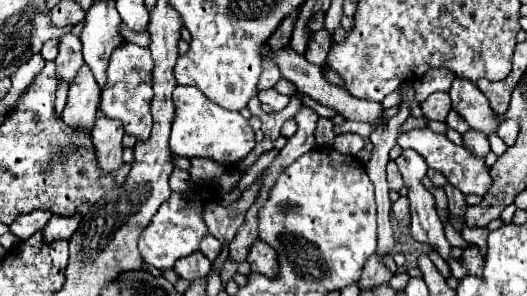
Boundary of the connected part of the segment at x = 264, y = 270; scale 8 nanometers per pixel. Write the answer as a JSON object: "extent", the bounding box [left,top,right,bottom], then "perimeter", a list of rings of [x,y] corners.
{"extent":[249,241,279,279],"perimeter":[[[257,241],[251,251],[249,251],[249,265],[253,273],[261,273],[269,279],[275,279],[279,273],[279,259],[277,259],[277,251],[273,251],[273,247],[269,247],[267,243]]]}

